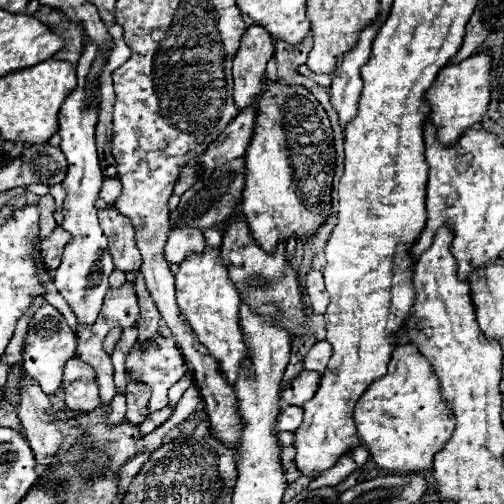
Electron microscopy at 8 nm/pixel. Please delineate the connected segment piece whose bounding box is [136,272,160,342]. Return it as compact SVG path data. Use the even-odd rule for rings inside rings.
M136 272L136 292L138 292L138 304L140 304L140 320L138 320L138 340L146 342L158 332L158 322L160 322L160 312L150 298L144 276Z

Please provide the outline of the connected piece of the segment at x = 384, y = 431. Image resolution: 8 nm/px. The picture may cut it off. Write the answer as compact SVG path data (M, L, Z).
M414 344L398 346L386 376L372 382L354 408L354 422L372 460L388 472L422 472L434 462L436 452L448 442L454 420L452 408L442 396L432 366Z

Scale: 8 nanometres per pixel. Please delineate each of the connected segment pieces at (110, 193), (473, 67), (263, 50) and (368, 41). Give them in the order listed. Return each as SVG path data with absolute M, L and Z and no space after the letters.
M104 178L102 188L100 188L100 198L114 202L122 192L122 184L118 182L118 178Z
M488 50L472 54L470 58L458 64L448 64L440 70L434 86L426 94L426 100L432 106L430 118L438 130L438 140L444 146L458 140L464 130L480 124L490 104L490 72L492 72L492 54Z
M250 24L234 58L234 102L238 110L248 108L264 92L266 64L272 56L274 44L266 28Z
M372 24L366 28L364 34L360 34L356 48L352 52L348 52L348 56L344 56L344 60L338 64L336 76L332 78L330 98L338 112L342 126L346 126L352 120L352 116L356 114L358 98L362 92L360 68L364 66L364 62L370 56L370 48L372 48L372 40L374 40L376 32L378 32L378 26Z

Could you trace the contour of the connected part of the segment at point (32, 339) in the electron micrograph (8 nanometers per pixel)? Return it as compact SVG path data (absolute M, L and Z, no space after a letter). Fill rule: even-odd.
M42 304L34 316L30 318L28 324L28 334L24 338L24 348L22 348L22 368L26 374L36 378L46 394L54 394L58 386L62 384L62 370L64 364L76 356L76 336L66 324L64 316L50 304Z

